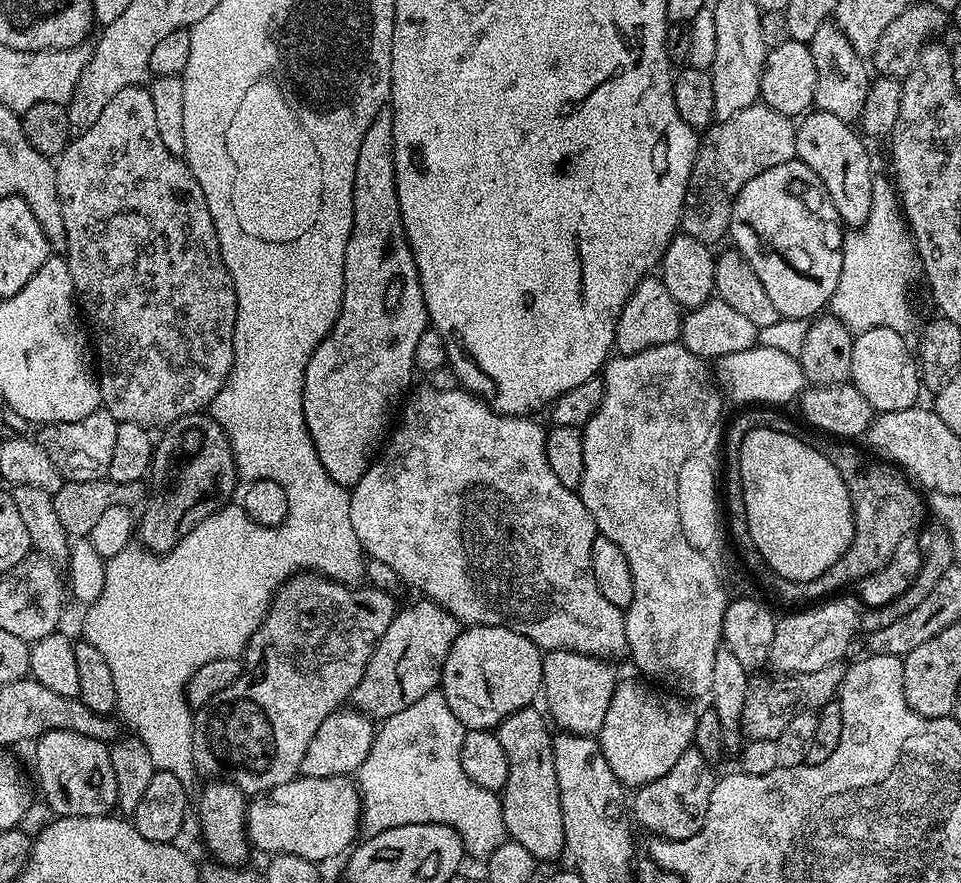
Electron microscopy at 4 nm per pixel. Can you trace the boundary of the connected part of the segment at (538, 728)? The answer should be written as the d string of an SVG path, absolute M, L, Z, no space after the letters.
M529 706L510 714L494 731L510 762L510 774L506 774L500 796L505 830L518 846L526 846L537 862L544 862L563 853L565 847L558 774L554 774L554 732L545 713L537 708Z

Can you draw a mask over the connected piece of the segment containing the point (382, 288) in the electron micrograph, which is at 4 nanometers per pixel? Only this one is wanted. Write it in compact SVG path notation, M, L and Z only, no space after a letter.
M385 106L378 110L374 122L362 134L362 146L358 146L354 222L346 242L342 310L328 337L314 350L304 375L308 433L316 442L322 466L326 466L326 473L334 482L354 486L381 451L394 413L409 391L408 383L416 368L414 350L418 338L428 327L418 266L398 206L394 114L391 107Z

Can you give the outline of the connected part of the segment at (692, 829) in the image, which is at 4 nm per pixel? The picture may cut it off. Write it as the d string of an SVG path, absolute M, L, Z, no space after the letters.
M691 746L686 749L666 774L635 789L636 797L630 800L630 812L635 823L661 840L685 840L690 838L690 834L698 834L698 830L702 830L702 822L706 822L710 794L714 794L718 779L717 773L712 772L715 772L713 765L702 758L697 748Z

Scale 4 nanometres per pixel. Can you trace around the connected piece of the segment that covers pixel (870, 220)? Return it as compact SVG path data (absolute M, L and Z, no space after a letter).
M875 177L866 222L844 237L842 274L838 290L832 295L831 315L837 316L853 334L871 328L904 330L912 320L912 304L908 301L912 264L914 268L914 245L902 219L895 187L889 179Z

